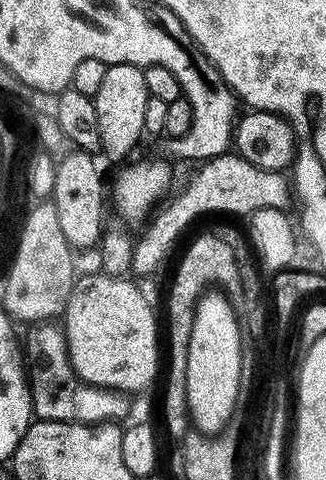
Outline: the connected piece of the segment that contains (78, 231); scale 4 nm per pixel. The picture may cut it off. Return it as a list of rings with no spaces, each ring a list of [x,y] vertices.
[[[75,148],[70,155],[65,156],[57,162],[55,168],[55,190],[52,201],[56,206],[56,212],[59,213],[60,229],[64,232],[70,248],[74,252],[79,250],[90,250],[99,245],[100,239],[104,234],[104,221],[102,222],[102,205],[107,205],[108,194],[102,191],[102,174],[98,171],[98,166],[94,163],[96,160],[93,153],[86,153],[82,149]]]

